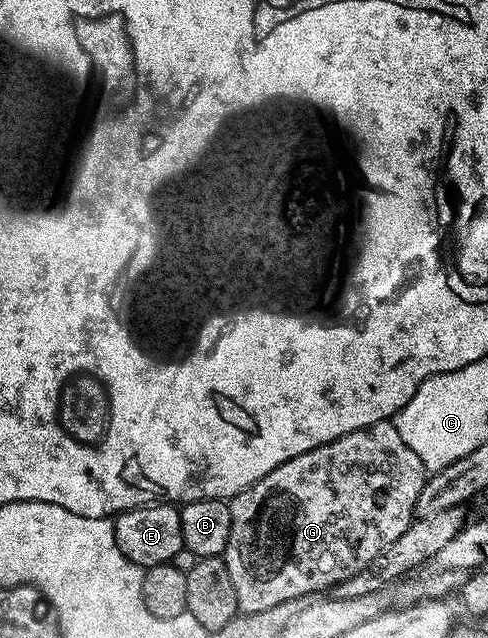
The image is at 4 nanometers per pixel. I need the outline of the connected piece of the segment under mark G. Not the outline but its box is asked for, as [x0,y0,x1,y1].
[223,420,427,612]

